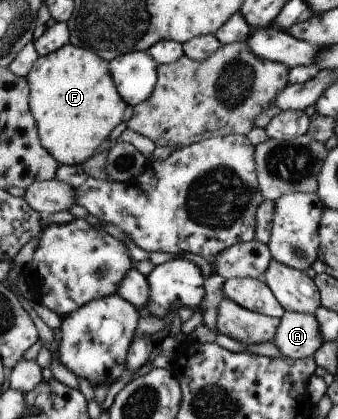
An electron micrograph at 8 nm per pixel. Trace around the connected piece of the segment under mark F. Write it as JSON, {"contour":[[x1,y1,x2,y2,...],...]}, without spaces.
{"contour":[[67,43,47,55,37,56,26,75,28,108,35,120,38,138,43,149,56,159,58,165,77,166,94,155,95,149,121,123,126,103,115,89,108,61,90,49]]}

